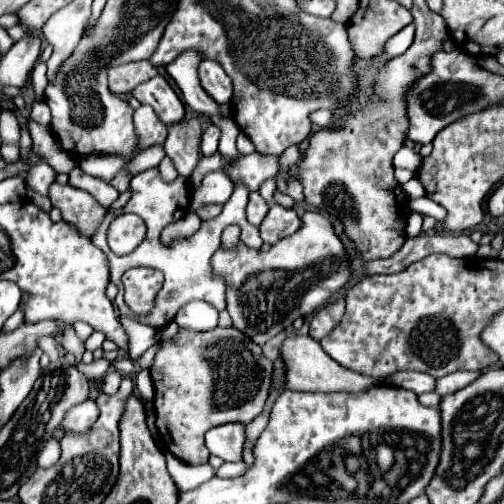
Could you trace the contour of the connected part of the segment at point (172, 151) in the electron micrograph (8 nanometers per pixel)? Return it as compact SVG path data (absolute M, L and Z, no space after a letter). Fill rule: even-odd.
M203 116L181 120L169 126L167 140L165 140L165 152L175 162L175 168L181 176L189 178L199 162L199 142L203 134Z

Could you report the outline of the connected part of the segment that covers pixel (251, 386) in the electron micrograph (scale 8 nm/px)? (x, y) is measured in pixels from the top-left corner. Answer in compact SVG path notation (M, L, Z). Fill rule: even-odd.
M213 328L209 332L189 332L179 330L179 338L169 342L161 342L161 348L151 366L151 378L155 386L155 424L161 434L161 440L169 452L173 452L179 460L187 464L205 464L209 460L209 452L205 448L203 436L207 430L227 424L227 422L251 422L257 414L261 414L265 400L271 388L273 362L263 356L259 344L243 336L237 328Z

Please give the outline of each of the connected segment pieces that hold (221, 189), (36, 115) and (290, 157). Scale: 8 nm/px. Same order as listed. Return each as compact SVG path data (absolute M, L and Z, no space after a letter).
M207 172L201 186L191 196L191 210L197 212L207 204L225 204L231 196L231 178L225 172Z
M35 102L33 108L31 108L31 114L29 114L31 120L39 122L41 126L47 126L49 120L51 120L51 114L49 114L49 108L45 102Z
M299 146L287 148L287 150L281 154L281 170L289 170L289 166L295 164L295 162L299 162L299 160L301 160L301 150L299 150Z

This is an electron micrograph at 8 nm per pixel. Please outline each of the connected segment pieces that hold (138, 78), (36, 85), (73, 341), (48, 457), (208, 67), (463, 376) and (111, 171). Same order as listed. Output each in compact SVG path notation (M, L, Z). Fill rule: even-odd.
M149 60L143 62L127 62L127 64L119 64L107 70L109 76L109 88L115 94L129 94L137 84L157 76L157 68L151 66Z
M37 62L33 68L33 76L30 82L33 82L33 90L36 95L44 95L45 89L49 84L47 78L47 64L44 62Z
M65 326L65 330L63 330L63 338L61 338L61 346L63 346L67 352L71 352L77 360L81 358L83 350L85 350L85 348L83 348L83 342L77 338L73 326Z
M51 438L49 442L47 442L47 446L43 448L43 452L39 454L39 460L37 460L37 464L41 466L41 468L49 468L51 464L55 464L57 460L59 460L59 456L61 456L61 446L59 446L59 440L57 438Z
M203 60L199 64L199 78L205 88L205 92L217 102L217 104L227 104L231 102L233 96L233 86L231 78L225 74L225 70L215 62L215 60Z
M453 372L453 374L447 374L443 378L437 378L435 380L435 392L439 396L447 396L447 394L453 394L461 388L465 388L467 384L471 384L481 372Z
M107 155L80 157L78 166L83 172L110 182L115 174L125 165L125 158Z

